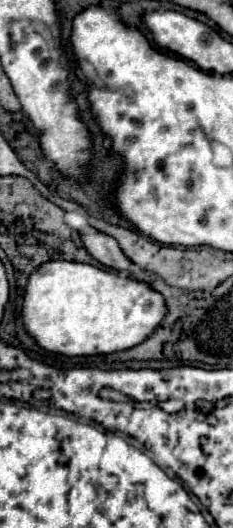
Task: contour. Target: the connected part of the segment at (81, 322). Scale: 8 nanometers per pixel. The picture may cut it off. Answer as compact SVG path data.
M48 261L42 263L28 279L26 293L24 293L24 307L22 317L28 333L36 339L40 347L52 353L62 353L68 357L78 355L102 355L102 353L116 353L132 349L140 345L154 333L154 329L162 323L168 313L168 305L164 297L150 289L150 283L134 281L126 275L118 275L108 269L100 269L88 263L74 263L74 261Z

